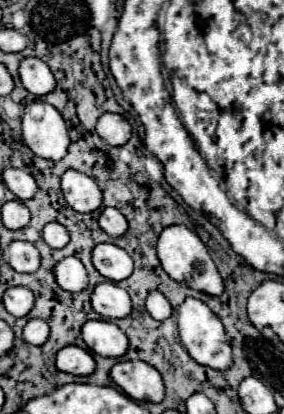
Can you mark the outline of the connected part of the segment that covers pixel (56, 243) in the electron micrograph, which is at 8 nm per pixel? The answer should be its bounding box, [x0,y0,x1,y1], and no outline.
[41,223,69,249]

